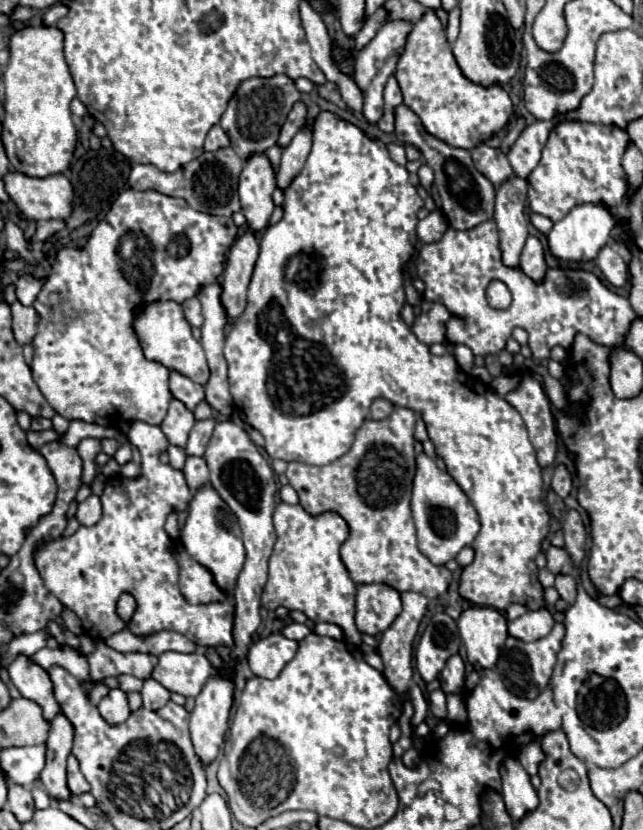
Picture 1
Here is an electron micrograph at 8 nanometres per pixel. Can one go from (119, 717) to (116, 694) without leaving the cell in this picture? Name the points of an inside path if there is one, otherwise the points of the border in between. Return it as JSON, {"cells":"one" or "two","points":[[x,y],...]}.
{"cells":"one","points":[[117,706]]}

